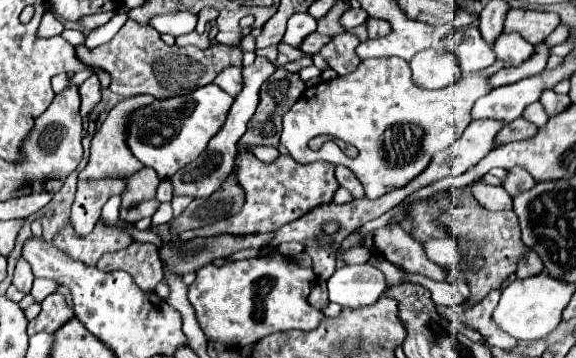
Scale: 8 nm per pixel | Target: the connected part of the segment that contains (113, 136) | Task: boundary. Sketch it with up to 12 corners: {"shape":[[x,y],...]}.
{"shape":[[155,97],[117,103],[91,141],[79,181],[131,177],[143,163],[127,149],[127,121]]}

